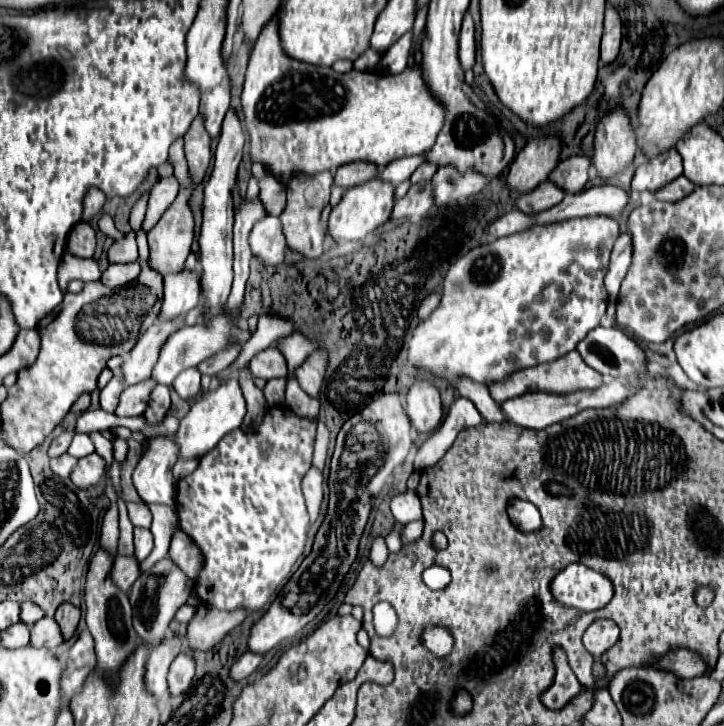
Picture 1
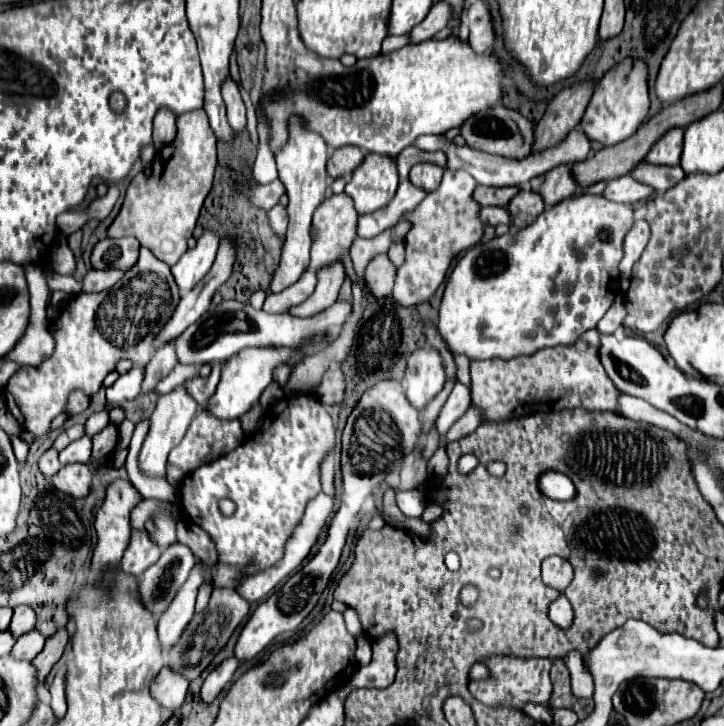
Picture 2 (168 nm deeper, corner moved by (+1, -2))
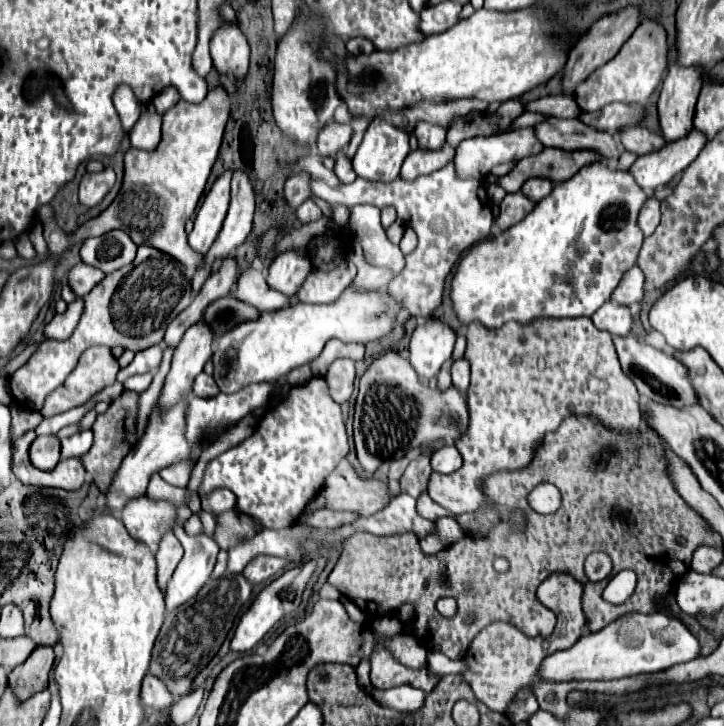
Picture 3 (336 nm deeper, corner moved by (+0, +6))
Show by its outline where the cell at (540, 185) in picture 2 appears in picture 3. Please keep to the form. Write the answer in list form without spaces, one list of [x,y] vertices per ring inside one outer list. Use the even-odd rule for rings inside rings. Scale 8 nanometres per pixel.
[[[530,178],[522,186],[522,194],[526,198],[532,198],[532,202],[540,202],[544,196],[550,194],[552,188],[554,188],[554,182],[546,180],[546,178]]]

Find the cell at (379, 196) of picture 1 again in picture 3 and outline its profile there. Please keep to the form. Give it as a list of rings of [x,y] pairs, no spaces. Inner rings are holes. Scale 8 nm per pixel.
[[[374,118],[352,160],[352,166],[360,178],[390,182],[400,174],[400,166],[408,152],[408,134],[402,134],[402,130],[392,126],[386,118]]]

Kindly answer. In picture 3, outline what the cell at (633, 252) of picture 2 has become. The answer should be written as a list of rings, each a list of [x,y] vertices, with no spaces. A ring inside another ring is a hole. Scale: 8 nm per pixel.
[[[650,196],[650,198],[644,202],[644,206],[642,206],[642,210],[640,210],[638,224],[640,224],[642,232],[644,232],[644,236],[650,236],[650,234],[656,230],[656,226],[660,224],[660,200],[658,200],[658,198]]]

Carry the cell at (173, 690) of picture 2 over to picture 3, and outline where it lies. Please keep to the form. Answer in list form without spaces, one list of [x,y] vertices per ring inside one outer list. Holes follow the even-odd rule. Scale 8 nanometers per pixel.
[[[146,674],[146,678],[142,680],[142,706],[164,710],[172,702],[174,700],[172,700],[172,694],[168,692],[168,688],[152,674]]]

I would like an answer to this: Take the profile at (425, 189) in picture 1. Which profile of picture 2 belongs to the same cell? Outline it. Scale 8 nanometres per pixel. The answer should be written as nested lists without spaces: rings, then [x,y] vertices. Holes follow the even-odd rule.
[[[415,164],[411,168],[409,180],[413,180],[413,186],[417,186],[429,194],[429,192],[437,190],[437,184],[441,184],[443,172],[445,170],[441,166],[435,166],[435,164]]]

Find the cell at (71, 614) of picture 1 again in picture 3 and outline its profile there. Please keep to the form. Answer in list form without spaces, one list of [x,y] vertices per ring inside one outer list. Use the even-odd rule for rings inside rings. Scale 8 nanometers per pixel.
[[[46,646],[36,648],[24,664],[20,664],[8,674],[8,686],[16,694],[18,702],[26,702],[26,698],[46,690],[52,662],[54,662],[52,648]]]

